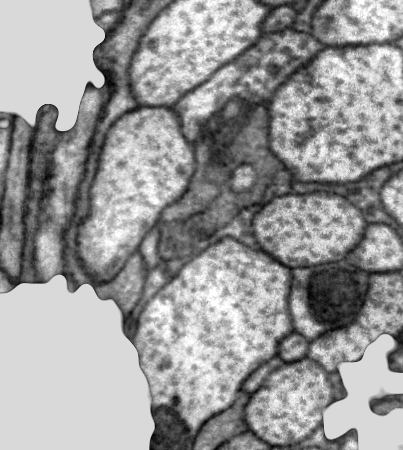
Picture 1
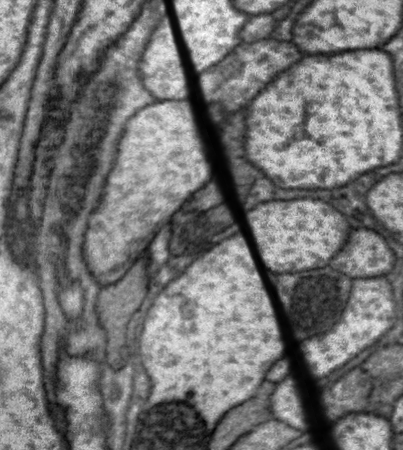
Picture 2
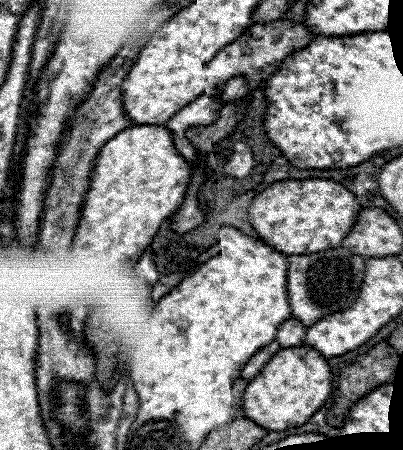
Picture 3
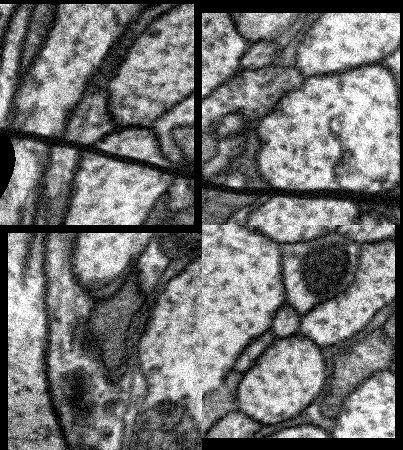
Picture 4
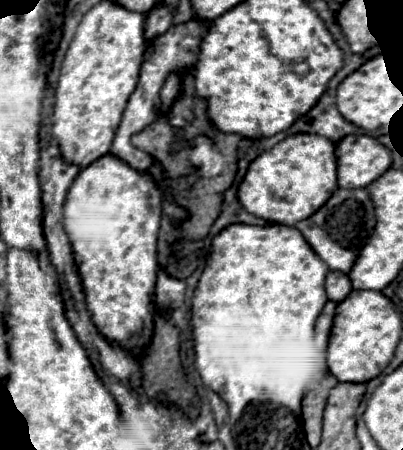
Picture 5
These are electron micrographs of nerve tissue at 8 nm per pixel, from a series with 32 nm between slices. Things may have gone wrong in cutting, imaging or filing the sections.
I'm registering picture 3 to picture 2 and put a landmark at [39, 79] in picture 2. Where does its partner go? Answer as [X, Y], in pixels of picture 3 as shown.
[26, 98]

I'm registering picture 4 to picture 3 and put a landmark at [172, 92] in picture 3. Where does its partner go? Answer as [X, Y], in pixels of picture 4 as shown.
[161, 91]

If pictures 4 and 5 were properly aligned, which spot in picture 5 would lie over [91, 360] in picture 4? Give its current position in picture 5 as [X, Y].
[163, 402]

